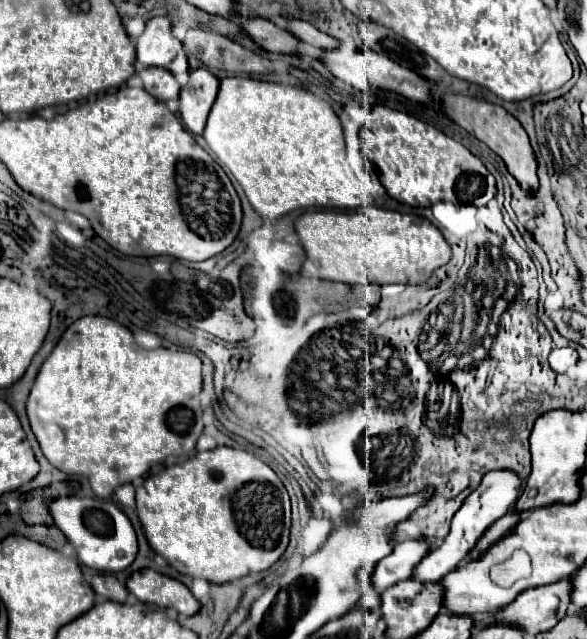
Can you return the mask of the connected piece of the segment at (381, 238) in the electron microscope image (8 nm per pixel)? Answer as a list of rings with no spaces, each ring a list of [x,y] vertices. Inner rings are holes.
[[[370,206],[370,212],[334,212],[334,210],[320,210],[320,212],[306,212],[296,222],[294,228],[300,236],[302,248],[306,252],[302,274],[334,280],[344,284],[424,284],[432,272],[444,266],[450,260],[450,246],[440,234],[440,230],[430,224],[426,218],[414,214],[400,214],[384,208]]]

